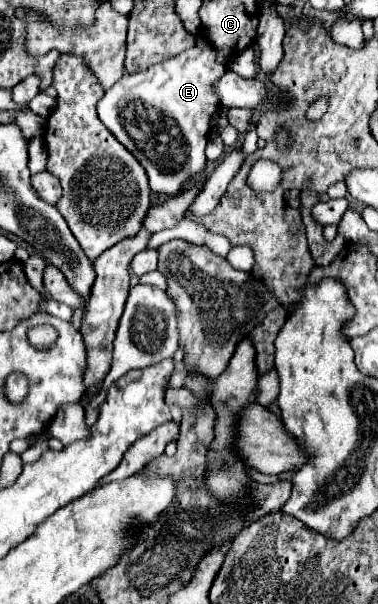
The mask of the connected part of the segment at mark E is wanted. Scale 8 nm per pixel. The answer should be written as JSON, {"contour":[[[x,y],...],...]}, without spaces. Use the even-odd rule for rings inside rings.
{"contour":[[[192,47],[166,63],[156,63],[144,73],[124,73],[104,97],[98,101],[98,117],[110,129],[110,133],[140,161],[148,173],[150,189],[160,197],[174,197],[182,185],[200,177],[206,171],[206,143],[212,133],[212,117],[218,109],[218,95],[214,95],[214,83],[226,73],[226,67],[216,61],[216,51],[208,47]]]}

